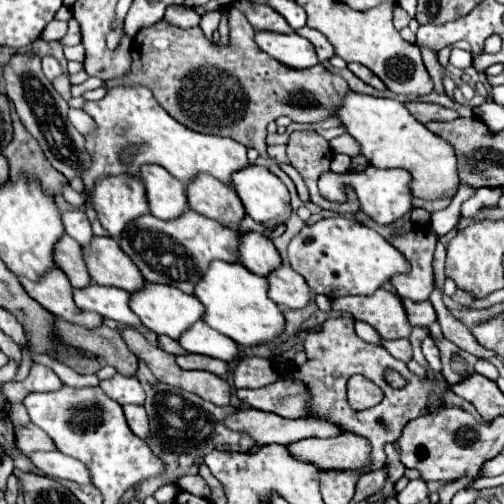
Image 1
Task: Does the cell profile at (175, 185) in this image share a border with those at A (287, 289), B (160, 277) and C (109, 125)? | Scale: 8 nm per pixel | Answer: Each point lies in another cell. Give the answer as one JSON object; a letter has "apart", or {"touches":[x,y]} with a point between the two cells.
{"A":"apart","B":{"touches":[166,219]},"C":{"touches":[166,170]}}

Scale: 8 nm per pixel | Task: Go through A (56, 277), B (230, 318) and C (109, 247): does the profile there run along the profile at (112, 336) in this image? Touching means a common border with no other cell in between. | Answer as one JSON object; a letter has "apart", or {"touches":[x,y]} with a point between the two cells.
{"A":{"touches":[78,324]},"B":"apart","C":"apart"}

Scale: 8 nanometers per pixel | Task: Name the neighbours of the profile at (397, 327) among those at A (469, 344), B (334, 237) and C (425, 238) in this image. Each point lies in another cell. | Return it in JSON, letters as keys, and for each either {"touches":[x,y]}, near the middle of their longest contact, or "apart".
{"A":"apart","B":{"touches":[358,294]},"C":{"touches":[397,293]}}

